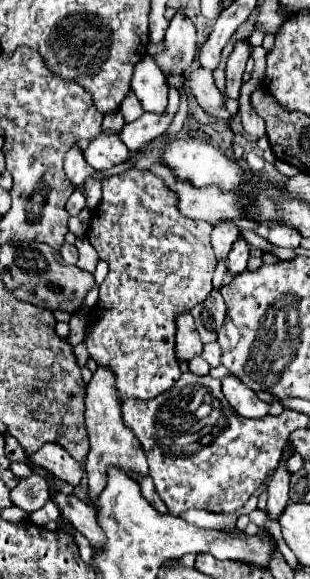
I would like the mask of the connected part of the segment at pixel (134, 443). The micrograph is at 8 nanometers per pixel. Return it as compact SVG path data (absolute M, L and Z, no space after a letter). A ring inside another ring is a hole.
M97 367L97 371L93 373L93 379L87 385L85 405L87 405L85 425L87 425L89 443L91 443L85 463L87 463L87 475L89 475L89 499L93 501L107 483L109 465L115 465L121 471L131 469L135 473L147 475L147 459L145 459L139 439L123 423L123 415L121 415L123 405L121 405L121 397L117 395L117 383L115 383L115 375L111 367Z

